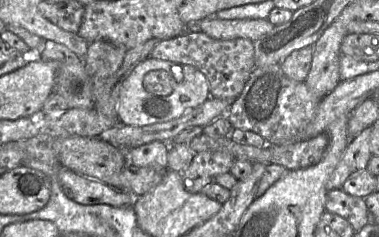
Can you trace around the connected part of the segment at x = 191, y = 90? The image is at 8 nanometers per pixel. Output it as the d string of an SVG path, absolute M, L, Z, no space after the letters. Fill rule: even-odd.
M152 58L140 62L123 82L118 100L118 121L127 126L143 127L156 123L164 123L181 117L210 98L209 84L206 76L190 65L173 63ZM154 70L162 70L170 74L173 91L167 96L156 96L143 87L144 76Z

